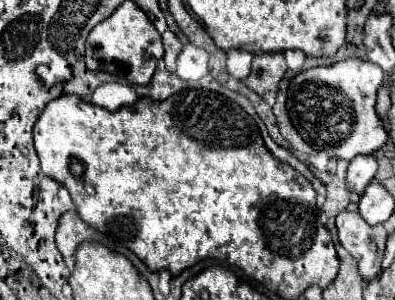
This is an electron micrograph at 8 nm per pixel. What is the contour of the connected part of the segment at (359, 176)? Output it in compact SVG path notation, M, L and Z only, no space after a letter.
M356 156L354 160L350 160L348 166L348 188L356 194L362 194L364 188L374 180L378 162L376 158L370 156Z

